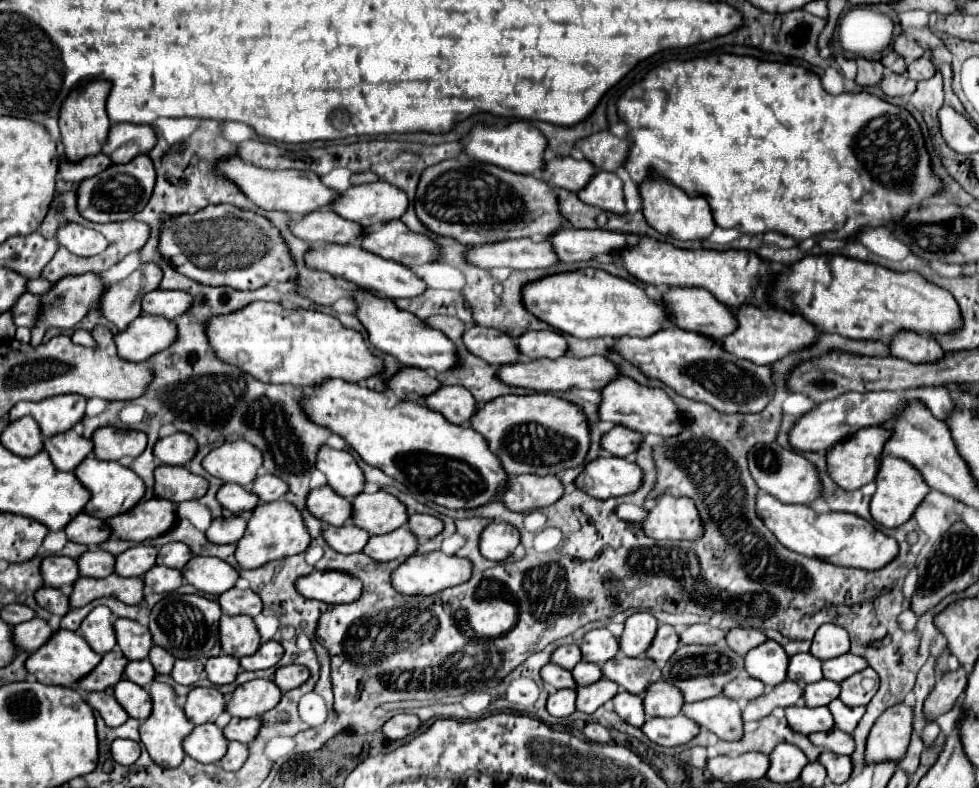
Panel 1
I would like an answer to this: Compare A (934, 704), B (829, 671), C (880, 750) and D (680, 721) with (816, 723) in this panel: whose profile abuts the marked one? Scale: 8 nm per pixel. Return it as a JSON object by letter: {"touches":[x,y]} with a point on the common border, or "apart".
{"A":"apart","B":"apart","C":"apart","D":"apart"}

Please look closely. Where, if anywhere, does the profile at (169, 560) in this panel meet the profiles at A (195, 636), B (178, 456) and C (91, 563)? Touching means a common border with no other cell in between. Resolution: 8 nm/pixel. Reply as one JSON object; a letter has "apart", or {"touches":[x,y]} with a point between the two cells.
{"A":"apart","B":"apart","C":"apart"}

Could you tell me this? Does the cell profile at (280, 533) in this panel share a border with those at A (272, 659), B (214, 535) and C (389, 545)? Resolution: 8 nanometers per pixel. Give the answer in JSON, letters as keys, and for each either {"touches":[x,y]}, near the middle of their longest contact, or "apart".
{"A":"apart","B":{"touches":[245,530]},"C":"apart"}

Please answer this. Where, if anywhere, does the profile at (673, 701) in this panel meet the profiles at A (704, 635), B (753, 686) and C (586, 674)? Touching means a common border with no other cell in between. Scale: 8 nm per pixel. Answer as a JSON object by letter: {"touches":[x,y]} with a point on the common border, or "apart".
{"A":"apart","B":"apart","C":"apart"}

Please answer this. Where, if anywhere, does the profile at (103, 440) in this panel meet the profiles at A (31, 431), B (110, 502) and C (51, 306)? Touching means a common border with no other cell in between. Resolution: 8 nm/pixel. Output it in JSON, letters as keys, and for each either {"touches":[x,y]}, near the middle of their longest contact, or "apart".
{"A":"apart","B":{"touches":[106,460]},"C":"apart"}

